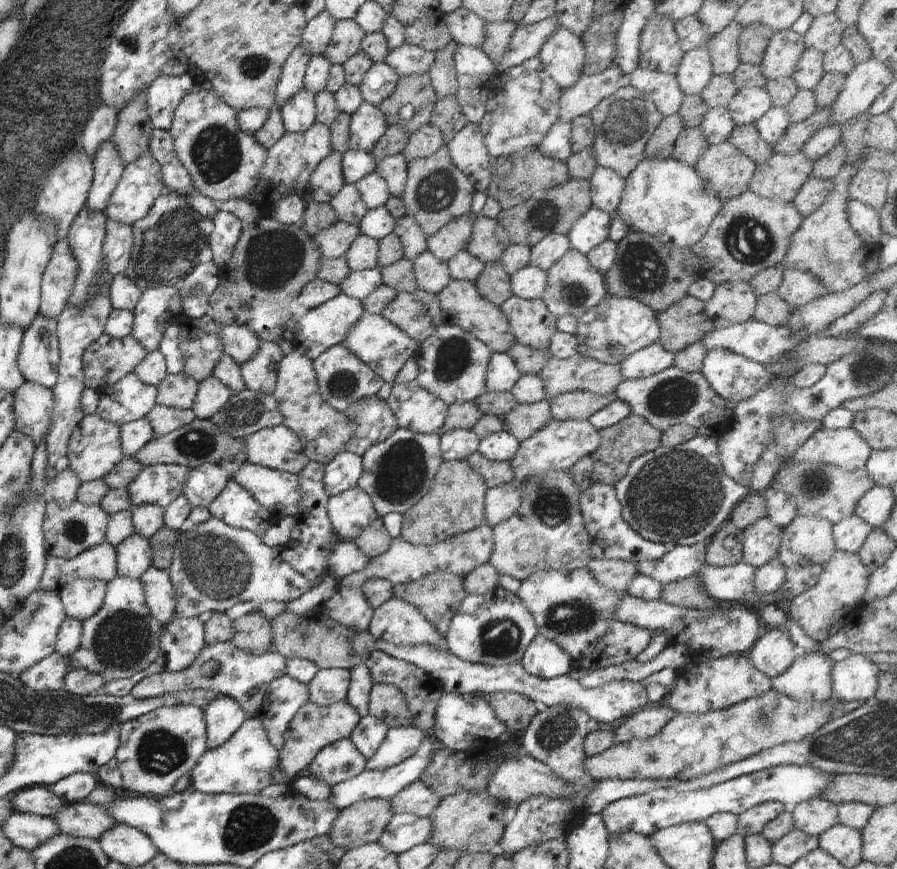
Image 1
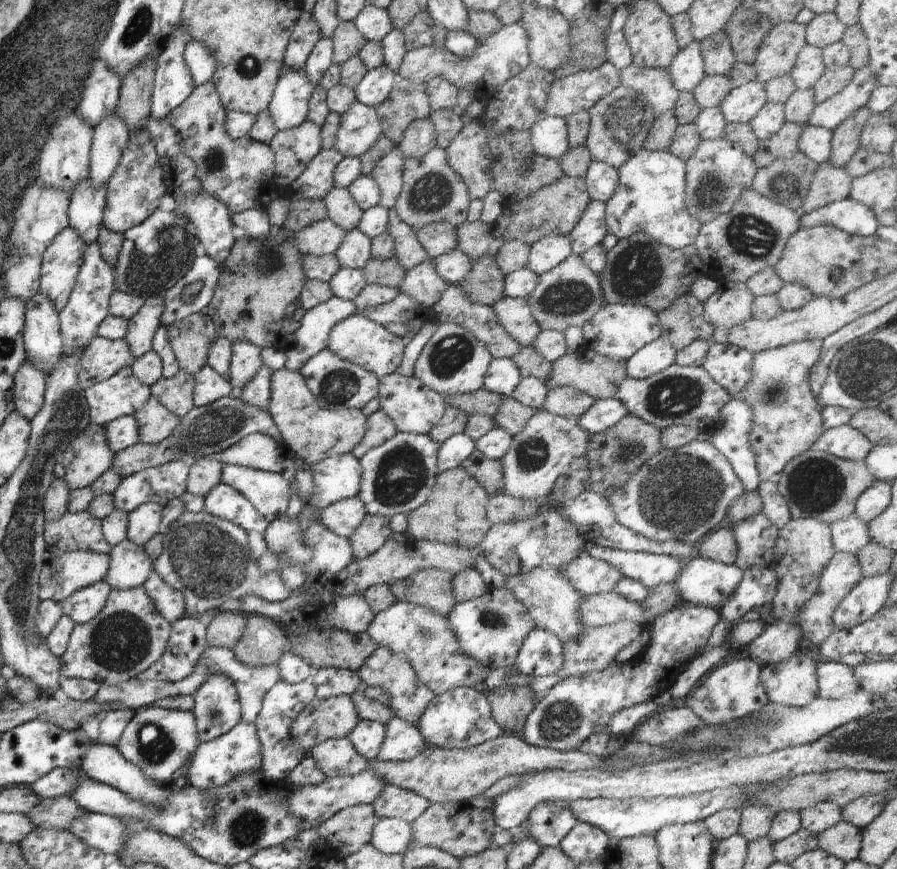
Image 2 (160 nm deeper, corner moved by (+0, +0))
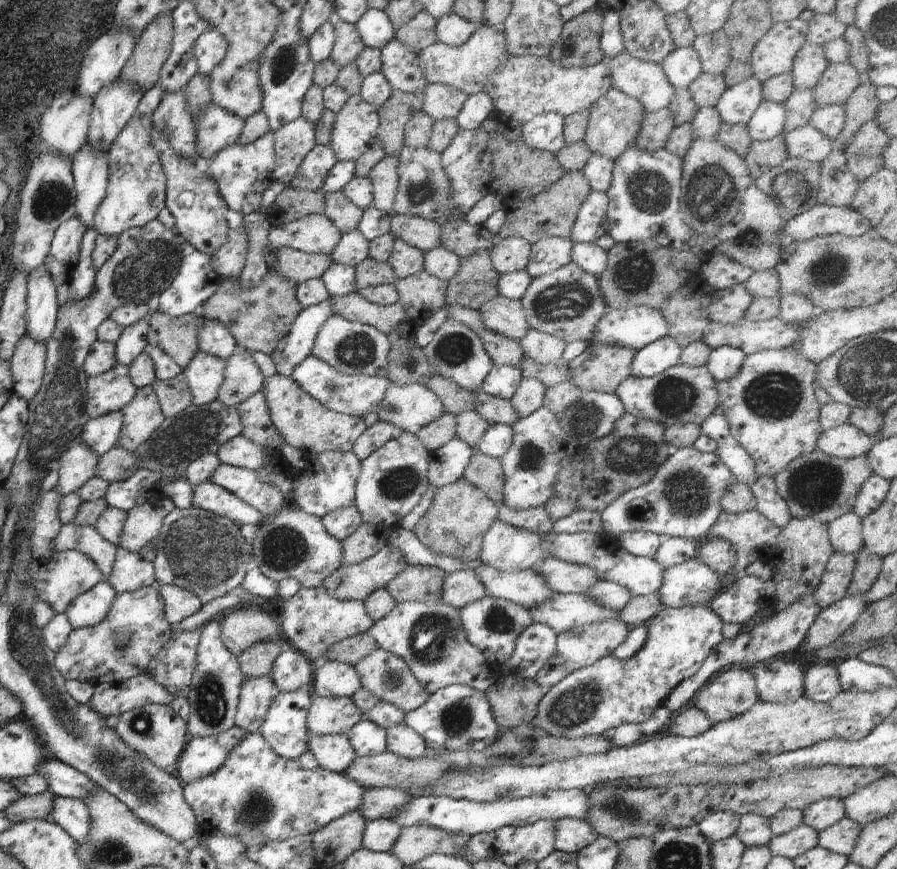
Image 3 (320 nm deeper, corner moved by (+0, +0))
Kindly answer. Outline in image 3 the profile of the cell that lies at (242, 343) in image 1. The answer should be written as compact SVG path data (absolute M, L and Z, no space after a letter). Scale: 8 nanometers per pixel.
M238 348L226 361L217 399L227 407L236 407L262 391L265 378L248 350Z

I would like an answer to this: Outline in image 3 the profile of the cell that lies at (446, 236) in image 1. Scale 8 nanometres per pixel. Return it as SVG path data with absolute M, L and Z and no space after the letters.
M394 213L390 228L394 238L402 239L424 253L441 246L441 225L436 221Z

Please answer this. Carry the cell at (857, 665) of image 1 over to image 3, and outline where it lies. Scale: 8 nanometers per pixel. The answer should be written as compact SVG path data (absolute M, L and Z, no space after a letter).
M826 662L824 666L822 664L814 664L811 668L806 670L803 676L803 696L808 697L815 703L825 703L831 698L836 698L841 690L841 682L836 670L835 664L832 662Z

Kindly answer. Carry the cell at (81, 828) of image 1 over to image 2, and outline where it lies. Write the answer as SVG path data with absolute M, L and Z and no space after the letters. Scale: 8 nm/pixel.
M68 795L56 798L43 798L38 801L26 816L31 820L34 828L68 829L71 822L85 810L74 802Z

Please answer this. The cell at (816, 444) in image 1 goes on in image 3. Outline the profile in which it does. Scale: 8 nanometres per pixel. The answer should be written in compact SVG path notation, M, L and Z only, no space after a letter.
M848 422L833 429L823 430L817 440L817 448L824 454L841 459L866 455L876 442L863 429Z

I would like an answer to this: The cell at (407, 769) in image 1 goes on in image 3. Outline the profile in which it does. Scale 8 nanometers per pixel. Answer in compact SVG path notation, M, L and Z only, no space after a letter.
M250 733L235 744L216 772L186 783L183 795L204 831L218 831L222 836L236 837L242 844L251 847L298 835L312 835L333 820L355 811L365 790L342 773L330 772L320 766L306 769L299 759L278 756L260 733Z

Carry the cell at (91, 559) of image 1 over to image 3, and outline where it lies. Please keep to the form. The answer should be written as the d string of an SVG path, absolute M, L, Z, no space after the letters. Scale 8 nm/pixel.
M54 551L49 557L34 559L28 569L38 602L47 603L55 615L65 614L68 606L82 594L104 580L103 574L88 556L82 552Z

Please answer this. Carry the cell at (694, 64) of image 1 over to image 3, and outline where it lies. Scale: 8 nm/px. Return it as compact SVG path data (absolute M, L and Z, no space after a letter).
M693 46L676 47L660 66L675 89L688 89L690 83L702 73L699 54Z

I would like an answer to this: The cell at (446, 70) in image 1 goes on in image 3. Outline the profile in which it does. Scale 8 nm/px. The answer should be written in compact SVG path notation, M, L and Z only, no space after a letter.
M427 83L424 87L423 111L434 121L455 119L468 95L442 83Z

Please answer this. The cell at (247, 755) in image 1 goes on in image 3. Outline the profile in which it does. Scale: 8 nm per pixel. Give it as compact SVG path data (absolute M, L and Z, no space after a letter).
M234 726L214 736L190 737L178 757L178 774L183 782L189 783L216 772L244 735L244 730Z

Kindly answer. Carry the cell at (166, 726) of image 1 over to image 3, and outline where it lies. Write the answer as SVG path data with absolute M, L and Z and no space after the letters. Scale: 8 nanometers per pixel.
M148 703L147 705L133 708L118 716L115 728L116 734L129 744L133 749L140 752L148 760L151 760L156 766L162 767L174 766L176 760L182 751L184 745L188 742L190 736L187 722L181 719L169 705Z

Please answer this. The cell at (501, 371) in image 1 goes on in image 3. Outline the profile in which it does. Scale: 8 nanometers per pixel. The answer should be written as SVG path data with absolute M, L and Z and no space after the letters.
M494 365L479 389L493 397L510 400L516 394L522 379L519 367Z

